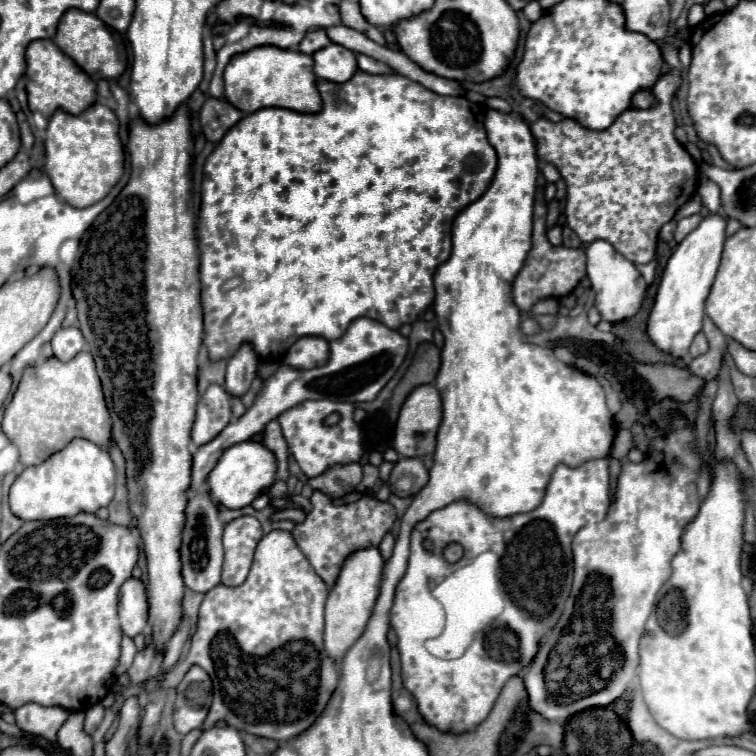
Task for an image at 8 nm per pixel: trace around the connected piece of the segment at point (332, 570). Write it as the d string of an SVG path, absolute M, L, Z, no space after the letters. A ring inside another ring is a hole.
M318 490L312 494L310 502L312 510L308 512L304 524L296 524L292 536L300 546L300 550L304 552L304 556L308 558L308 562L312 564L312 568L316 570L316 574L326 582L328 588L332 588L344 560L352 552L378 546L382 542L384 534L390 532L390 528L394 526L396 510L390 502L380 502L374 496L362 496L352 504L334 506L330 498Z

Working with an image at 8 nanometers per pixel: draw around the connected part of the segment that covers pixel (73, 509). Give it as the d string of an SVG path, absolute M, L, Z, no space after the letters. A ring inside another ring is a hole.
M74 438L64 450L52 454L38 466L24 468L10 488L10 510L20 520L56 520L80 512L96 512L114 496L116 472L110 454L94 442Z

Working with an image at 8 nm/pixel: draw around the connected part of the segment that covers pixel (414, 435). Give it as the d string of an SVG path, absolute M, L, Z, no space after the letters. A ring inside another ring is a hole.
M432 384L418 386L416 390L412 390L412 394L406 398L400 410L398 424L396 424L396 436L394 436L394 450L404 458L422 458L426 454L432 454L436 446L436 432L438 432L440 420L442 420L440 392Z

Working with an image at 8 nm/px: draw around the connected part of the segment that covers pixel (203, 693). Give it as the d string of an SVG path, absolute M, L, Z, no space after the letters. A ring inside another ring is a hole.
M192 666L178 684L178 696L174 702L174 728L180 734L188 734L200 728L212 702L212 680L200 666Z

